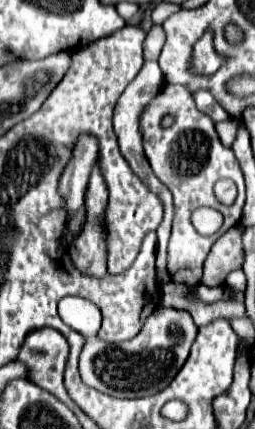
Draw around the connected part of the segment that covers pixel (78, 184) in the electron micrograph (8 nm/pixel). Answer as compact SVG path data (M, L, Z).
M81 135L75 149L73 149L73 159L67 165L63 177L61 177L61 195L67 201L69 217L73 217L73 211L83 205L85 197L85 187L89 183L89 175L95 167L97 161L97 139L91 135Z

